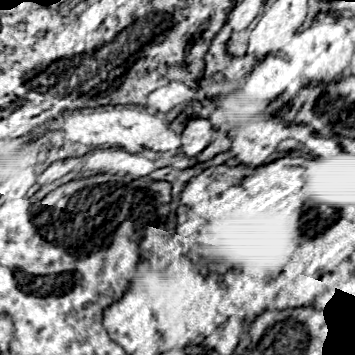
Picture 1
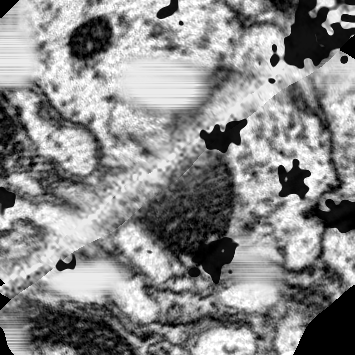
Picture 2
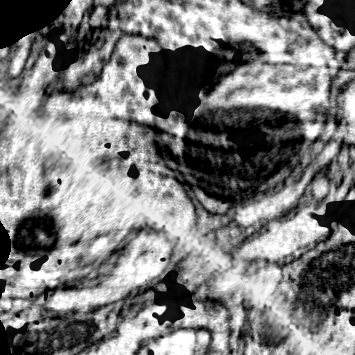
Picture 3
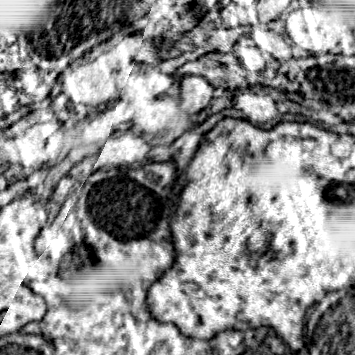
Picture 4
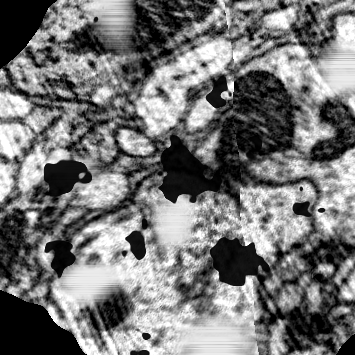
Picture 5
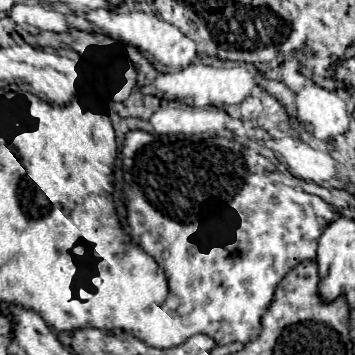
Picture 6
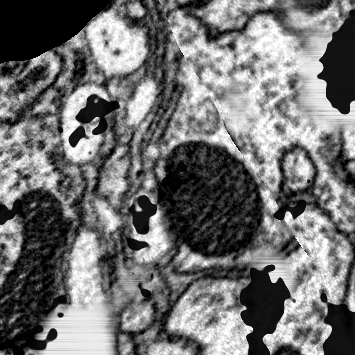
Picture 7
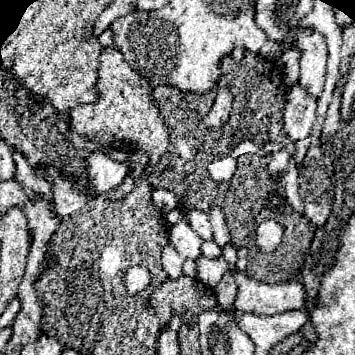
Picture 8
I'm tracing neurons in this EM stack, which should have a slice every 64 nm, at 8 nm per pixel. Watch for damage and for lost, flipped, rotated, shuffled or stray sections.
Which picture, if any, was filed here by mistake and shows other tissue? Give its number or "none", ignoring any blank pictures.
8

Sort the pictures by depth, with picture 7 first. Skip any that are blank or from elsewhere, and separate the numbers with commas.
7, 2, 6, 3, 1, 5, 4

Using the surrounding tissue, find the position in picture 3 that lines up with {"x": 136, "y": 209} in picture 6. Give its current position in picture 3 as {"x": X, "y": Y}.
{"x": 166, "y": 146}

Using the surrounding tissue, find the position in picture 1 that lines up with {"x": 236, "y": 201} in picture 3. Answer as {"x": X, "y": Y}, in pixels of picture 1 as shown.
{"x": 142, "y": 179}

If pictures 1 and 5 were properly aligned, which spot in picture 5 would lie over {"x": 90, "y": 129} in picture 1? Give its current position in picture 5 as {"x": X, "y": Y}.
{"x": 203, "y": 64}

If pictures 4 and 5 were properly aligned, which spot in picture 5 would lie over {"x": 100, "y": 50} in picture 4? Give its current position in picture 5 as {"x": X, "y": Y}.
{"x": 180, "y": 45}

